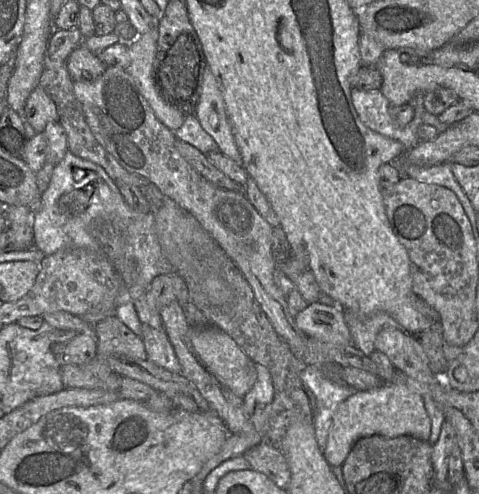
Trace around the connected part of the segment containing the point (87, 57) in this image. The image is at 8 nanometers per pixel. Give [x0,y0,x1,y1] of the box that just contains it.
[65,44,106,81]

